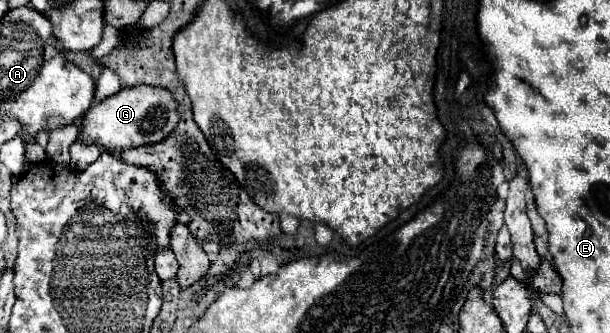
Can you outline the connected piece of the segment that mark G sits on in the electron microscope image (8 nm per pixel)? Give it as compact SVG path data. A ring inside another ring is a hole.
M132 86L122 88L112 98L96 102L82 118L82 138L102 148L136 148L164 140L178 124L178 102L160 86Z

